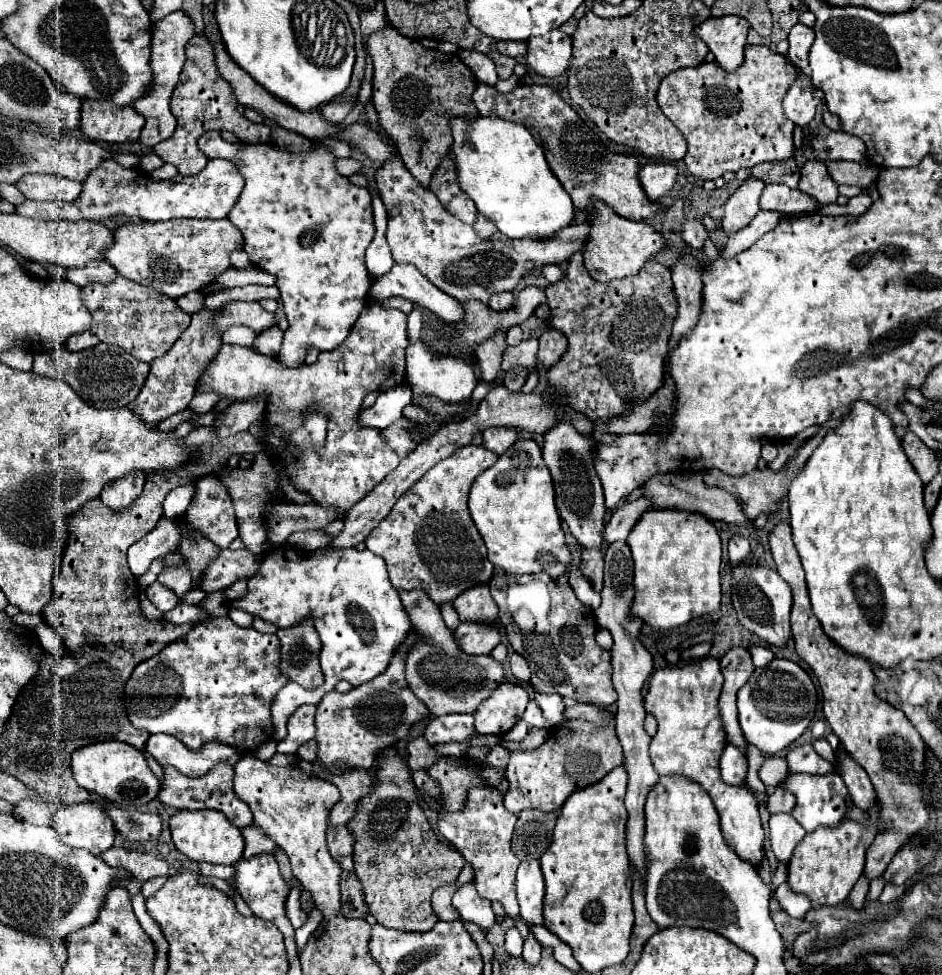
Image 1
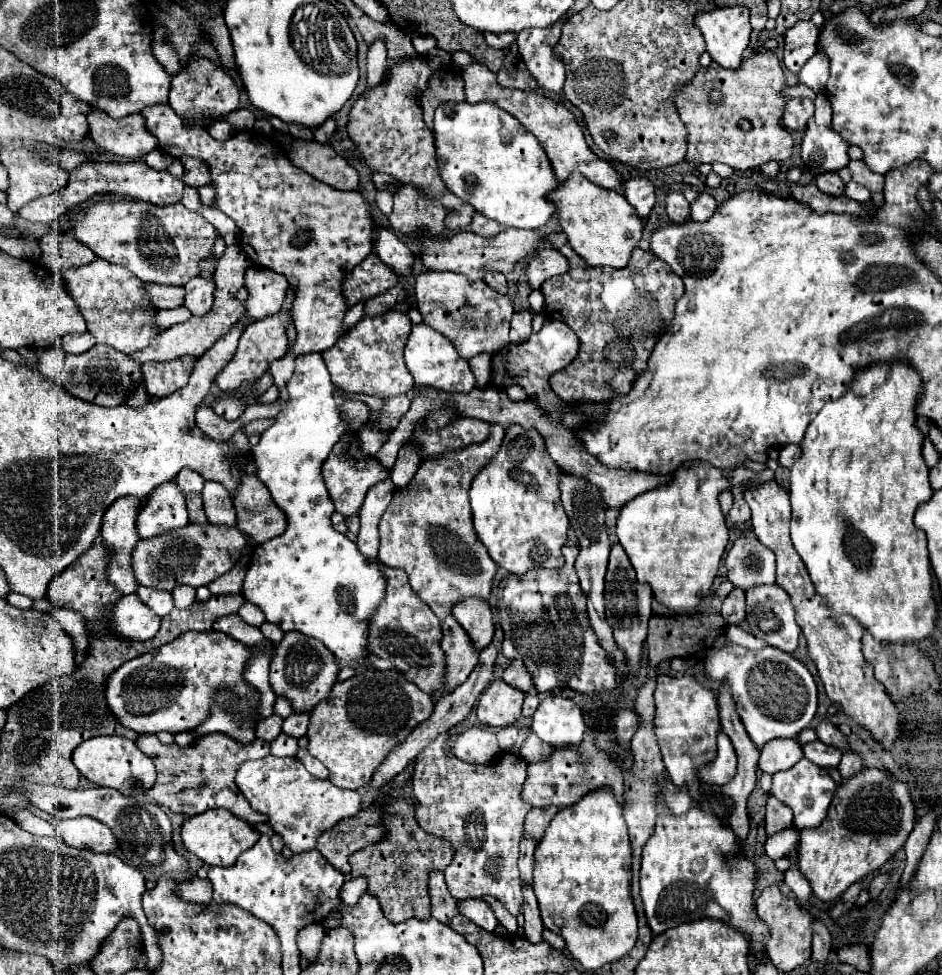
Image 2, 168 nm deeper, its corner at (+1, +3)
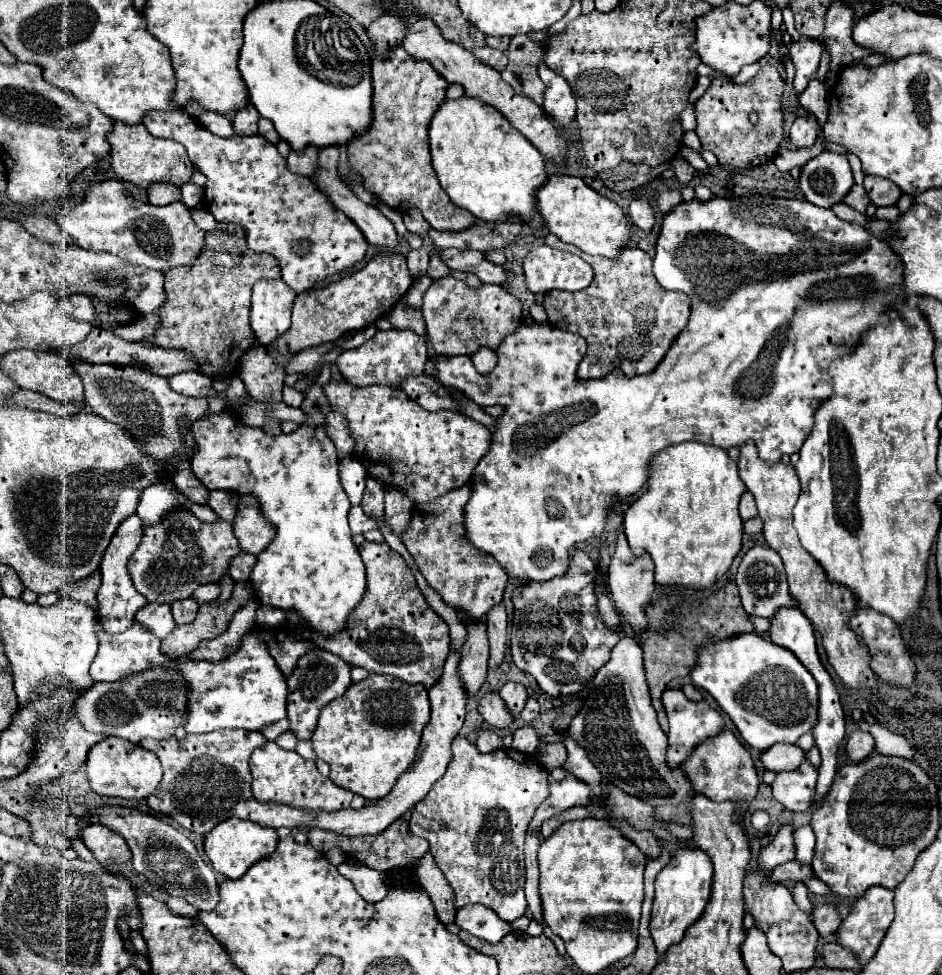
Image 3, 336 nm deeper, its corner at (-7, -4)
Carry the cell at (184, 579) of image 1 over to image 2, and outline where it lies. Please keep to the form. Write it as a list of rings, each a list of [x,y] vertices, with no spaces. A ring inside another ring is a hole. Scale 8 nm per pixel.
[[[180,585],[180,587],[174,587],[172,595],[174,595],[174,605],[176,605],[178,609],[186,609],[186,607],[190,607],[190,605],[194,603],[194,599],[196,599],[196,589],[194,589],[194,587]]]

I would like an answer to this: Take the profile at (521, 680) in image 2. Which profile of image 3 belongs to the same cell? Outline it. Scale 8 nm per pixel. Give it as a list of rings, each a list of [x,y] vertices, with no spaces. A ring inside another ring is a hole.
[[[506,682],[500,688],[500,696],[506,702],[506,708],[510,708],[510,714],[514,714],[514,716],[518,716],[522,712],[524,702],[528,700],[526,688],[522,684],[516,684],[516,682]]]

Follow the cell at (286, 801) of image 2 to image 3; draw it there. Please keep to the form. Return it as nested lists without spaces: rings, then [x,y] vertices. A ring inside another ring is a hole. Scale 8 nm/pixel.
[[[266,742],[262,748],[256,748],[250,758],[250,772],[252,772],[252,792],[256,800],[262,802],[280,802],[304,810],[342,810],[354,808],[360,810],[364,806],[364,798],[352,794],[344,788],[338,788],[328,776],[322,776],[312,760],[304,760],[296,752],[286,752],[278,748],[276,742]]]

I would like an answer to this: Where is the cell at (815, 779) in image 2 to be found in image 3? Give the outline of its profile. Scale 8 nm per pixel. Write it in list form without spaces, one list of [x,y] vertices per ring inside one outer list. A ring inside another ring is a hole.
[[[804,760],[794,772],[780,772],[776,774],[776,780],[772,782],[774,798],[792,812],[804,812],[810,810],[814,786],[816,786],[818,770],[810,764],[810,760]]]

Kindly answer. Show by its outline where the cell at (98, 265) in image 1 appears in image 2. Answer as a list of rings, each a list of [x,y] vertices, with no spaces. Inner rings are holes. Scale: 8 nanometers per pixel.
[[[48,231],[40,239],[40,247],[40,265],[53,274],[70,267],[90,265],[96,259],[96,255],[86,245],[82,245],[70,235],[64,235],[62,231]]]

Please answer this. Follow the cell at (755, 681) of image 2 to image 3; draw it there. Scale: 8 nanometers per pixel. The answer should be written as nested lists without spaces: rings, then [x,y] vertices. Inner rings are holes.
[[[756,632],[702,644],[702,648],[698,648],[698,664],[690,668],[690,678],[694,686],[714,696],[736,724],[742,740],[756,750],[766,750],[778,742],[796,744],[796,740],[816,724],[816,680],[790,650],[764,640]]]

